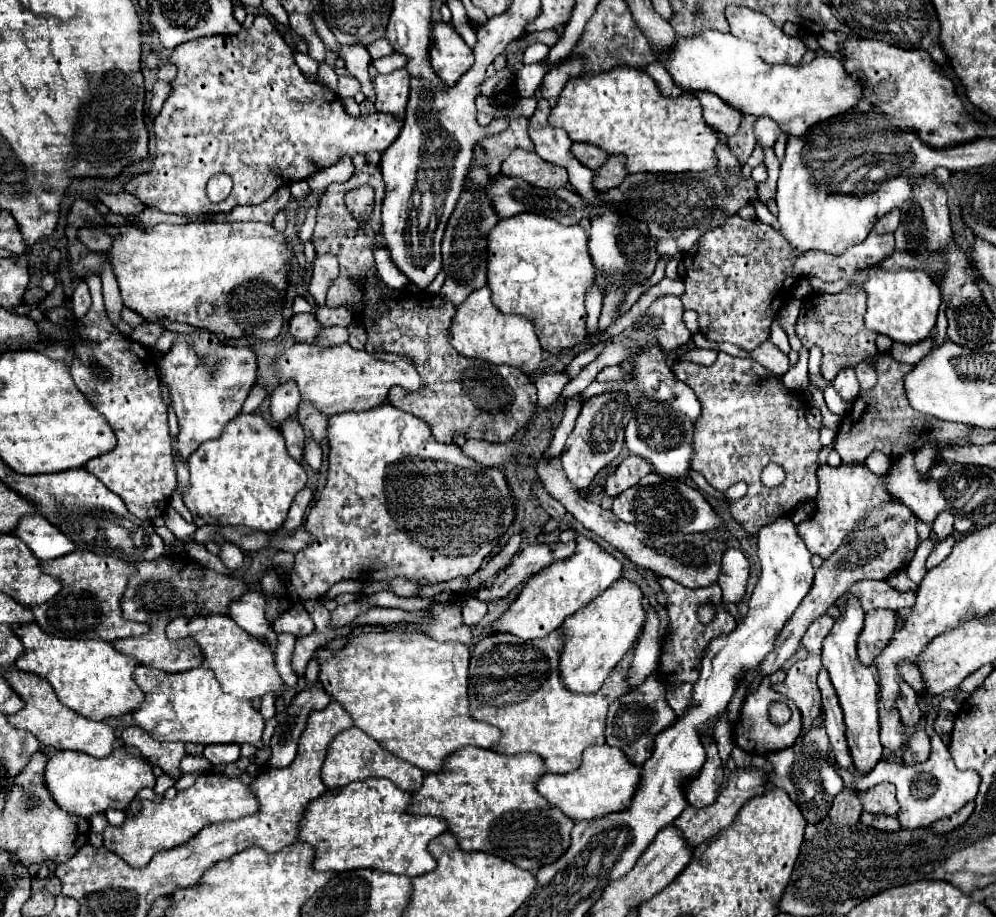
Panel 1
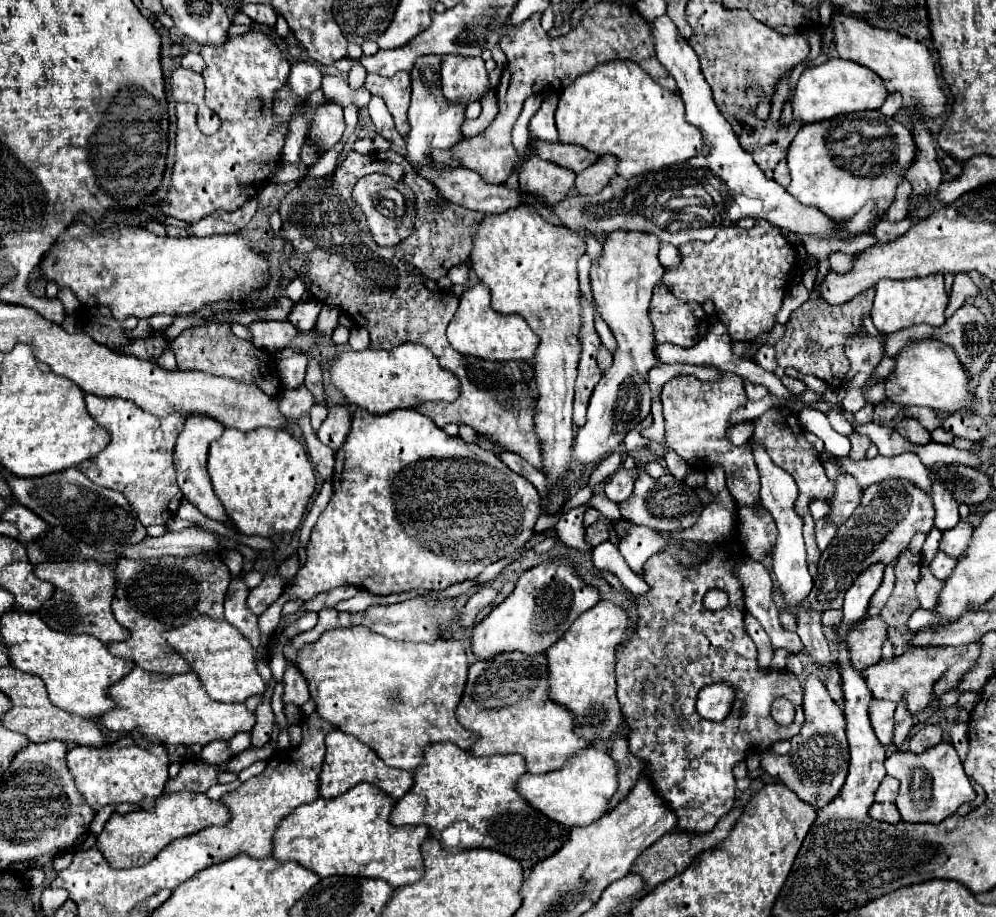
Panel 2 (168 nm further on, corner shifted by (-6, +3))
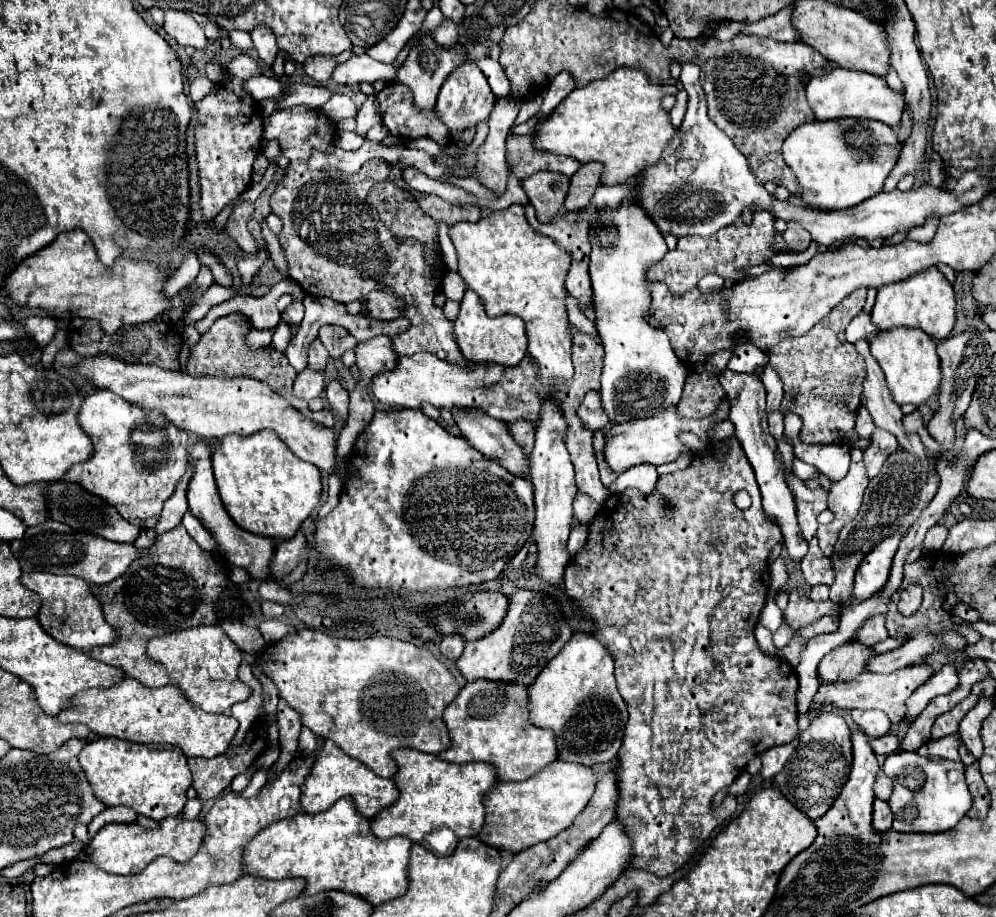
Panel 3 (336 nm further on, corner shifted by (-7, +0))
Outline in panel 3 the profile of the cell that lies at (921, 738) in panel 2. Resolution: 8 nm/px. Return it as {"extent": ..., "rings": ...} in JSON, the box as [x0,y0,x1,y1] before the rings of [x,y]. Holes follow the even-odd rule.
{"extent":[932,695,978,739],"rings":[[[968,695],[966,699],[962,699],[954,709],[946,711],[944,715],[940,715],[934,723],[934,729],[932,729],[932,739],[940,739],[940,737],[946,737],[946,735],[952,735],[952,733],[958,733],[958,725],[962,721],[962,717],[978,703],[978,697],[976,695]]]}

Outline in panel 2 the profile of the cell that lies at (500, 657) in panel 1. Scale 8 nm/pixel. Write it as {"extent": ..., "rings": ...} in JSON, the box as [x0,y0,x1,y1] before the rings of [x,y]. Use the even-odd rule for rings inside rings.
{"extent":[457,652,589,774],"rings":[[[501,652],[489,660],[471,664],[465,694],[457,706],[457,720],[481,736],[471,748],[471,754],[523,754],[527,772],[531,774],[559,770],[577,750],[589,746],[589,740],[575,734],[571,710],[565,710],[565,706],[549,698],[549,666],[545,652]]]}

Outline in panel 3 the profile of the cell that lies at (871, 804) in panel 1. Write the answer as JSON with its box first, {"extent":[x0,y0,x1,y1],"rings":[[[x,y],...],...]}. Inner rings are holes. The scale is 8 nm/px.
{"extent":[874,771,892,801],"rings":[[[878,771],[878,775],[876,775],[874,793],[876,793],[876,797],[882,799],[882,801],[888,801],[890,795],[892,795],[892,781],[890,781],[882,771]]]}

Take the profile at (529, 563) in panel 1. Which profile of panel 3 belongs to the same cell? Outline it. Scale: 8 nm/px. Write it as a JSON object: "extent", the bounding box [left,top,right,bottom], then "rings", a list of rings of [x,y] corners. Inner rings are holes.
{"extent":[440,635,464,659],"rings":[[[448,635],[440,643],[440,655],[446,659],[458,659],[464,649],[464,639],[460,635]]]}

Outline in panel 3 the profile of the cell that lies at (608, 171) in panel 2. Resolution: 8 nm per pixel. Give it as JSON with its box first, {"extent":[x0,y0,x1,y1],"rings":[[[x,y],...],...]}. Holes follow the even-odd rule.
{"extent":[564,163,602,211],"rings":[[[586,163],[570,177],[570,189],[564,203],[566,211],[580,211],[590,203],[600,183],[600,173],[602,173],[600,163]]]}

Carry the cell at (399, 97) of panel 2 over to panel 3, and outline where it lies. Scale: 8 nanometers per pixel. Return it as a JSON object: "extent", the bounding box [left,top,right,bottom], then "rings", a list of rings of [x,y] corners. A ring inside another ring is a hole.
{"extent":[378,83,450,145],"rings":[[[390,83],[378,93],[378,99],[380,99],[382,121],[392,135],[404,139],[430,137],[438,145],[450,143],[450,133],[446,125],[438,121],[434,113],[418,109],[406,85]]]}

